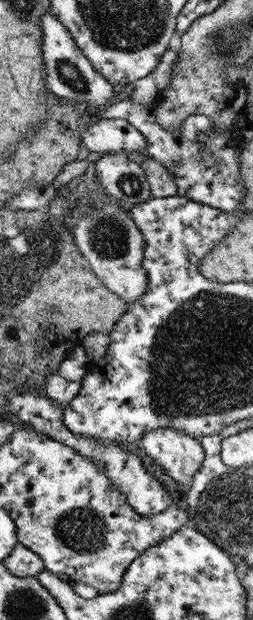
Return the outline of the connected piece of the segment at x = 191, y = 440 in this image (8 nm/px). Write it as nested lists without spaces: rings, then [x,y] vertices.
[[[172,427],[144,433],[138,444],[174,481],[187,485],[206,459],[199,439]]]

